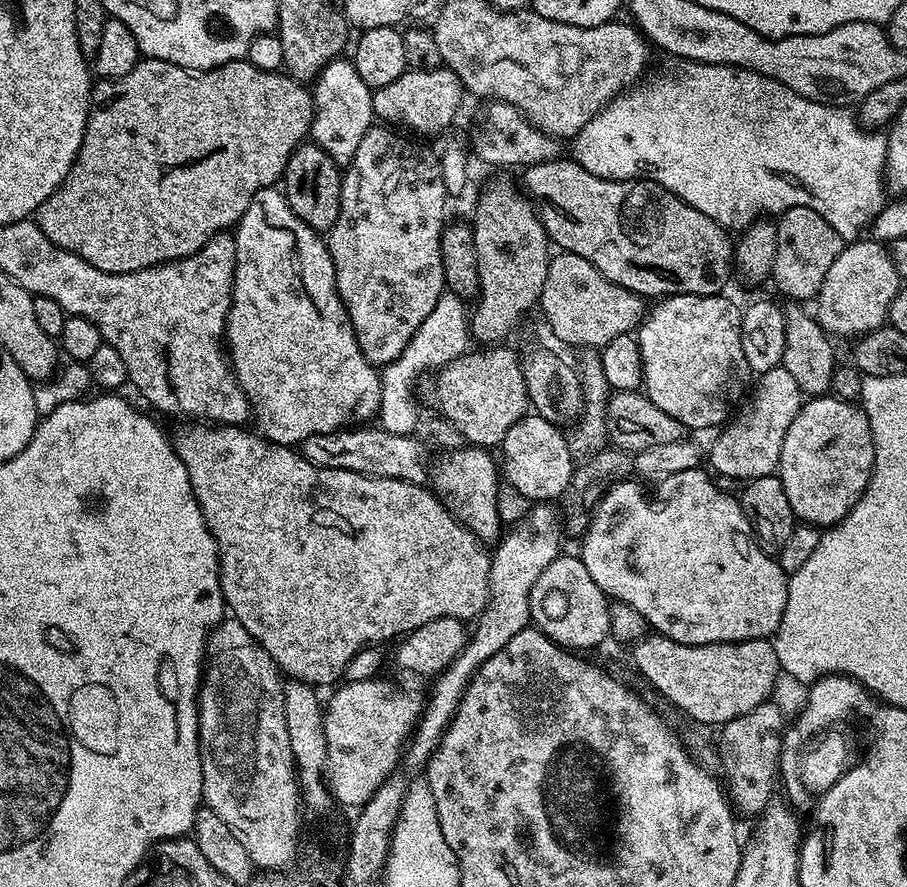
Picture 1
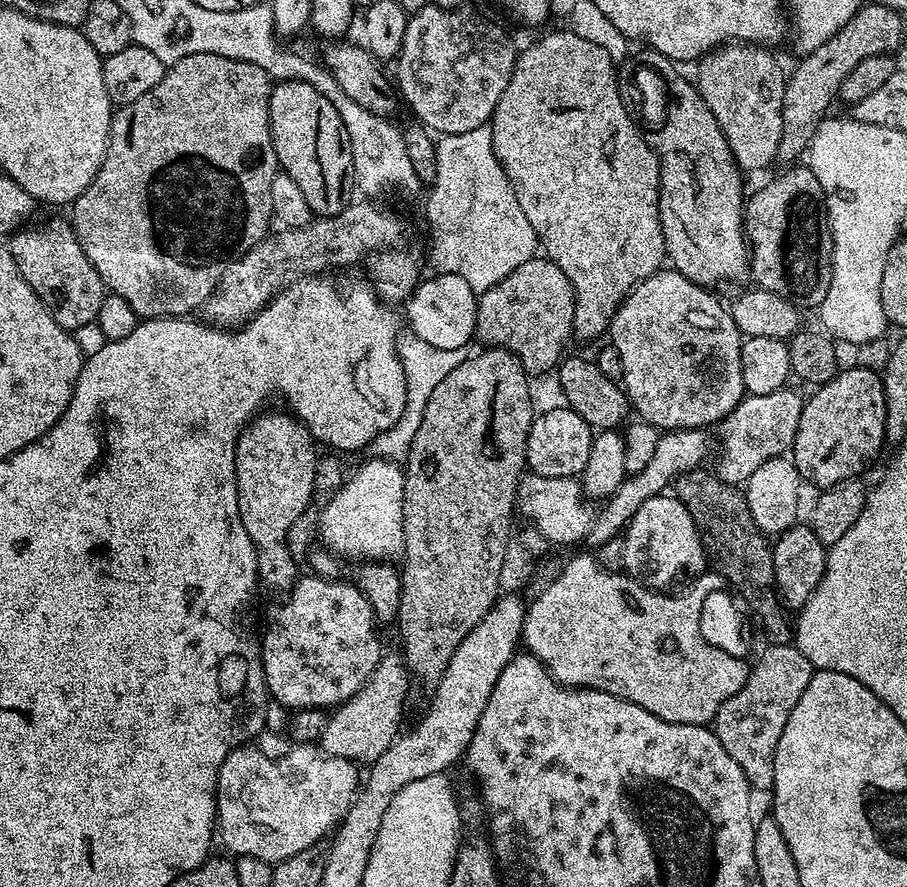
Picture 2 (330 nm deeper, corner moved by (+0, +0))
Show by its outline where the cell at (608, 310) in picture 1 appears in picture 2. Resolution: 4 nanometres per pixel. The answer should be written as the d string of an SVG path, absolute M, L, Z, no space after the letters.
M533 258L522 262L510 274L479 293L476 301L475 339L488 346L506 348L520 359L525 372L548 372L565 355L564 343L573 335L576 295L572 280L554 261Z

